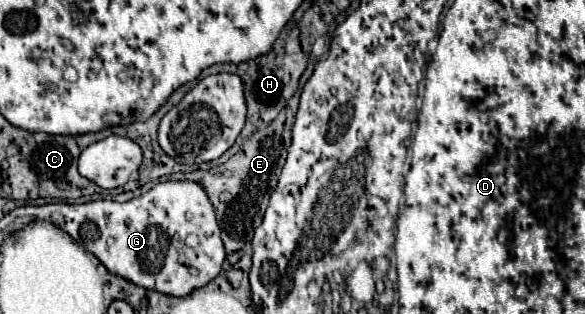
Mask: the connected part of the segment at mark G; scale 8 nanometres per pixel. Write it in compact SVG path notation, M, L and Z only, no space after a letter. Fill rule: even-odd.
M163 181L157 183L149 193L131 199L127 203L101 199L81 205L67 205L67 203L49 205L49 221L53 221L53 225L57 225L59 229L67 231L79 245L83 245L83 249L93 253L111 273L139 287L153 289L165 295L185 297L187 293L191 293L191 289L199 289L207 285L219 275L221 265L225 261L225 249L215 219L215 209L205 189L195 181ZM187 235L197 235L199 247L187 247L185 243Z

